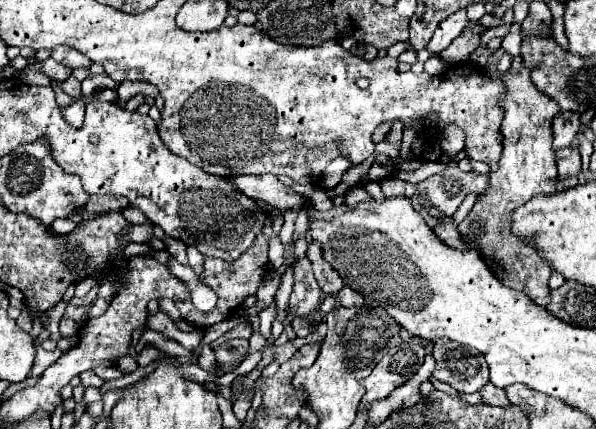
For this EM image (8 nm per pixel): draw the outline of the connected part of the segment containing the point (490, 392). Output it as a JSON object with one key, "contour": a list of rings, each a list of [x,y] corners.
{"contour":[[[487,382],[487,384],[481,388],[481,396],[483,396],[483,402],[487,402],[487,404],[491,404],[491,406],[501,406],[501,408],[509,408],[509,406],[511,406],[505,390],[495,388],[491,382]]]}

